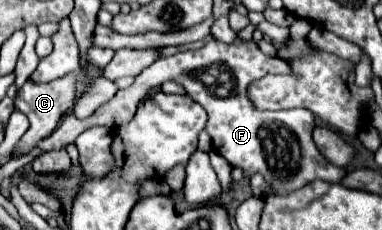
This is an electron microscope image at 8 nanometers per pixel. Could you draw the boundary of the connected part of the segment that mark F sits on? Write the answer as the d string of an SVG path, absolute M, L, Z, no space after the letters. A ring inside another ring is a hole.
M236 39L232 45L226 45L222 41L208 41L202 49L188 49L180 51L172 57L160 57L152 67L146 67L134 81L132 87L118 91L108 103L98 107L88 119L78 119L76 115L68 113L60 127L46 139L40 139L36 143L38 149L60 149L76 141L76 137L94 127L118 127L122 123L128 123L134 117L134 109L144 101L146 95L150 95L156 87L160 87L164 81L174 79L184 85L186 93L192 95L206 111L208 111L208 125L206 131L212 137L214 149L232 165L240 167L246 177L252 177L254 173L260 173L266 183L272 187L278 195L288 195L304 185L308 185L314 179L322 179L328 183L340 183L346 175L346 169L332 165L330 161L320 155L312 141L312 129L316 127L316 117L308 109L290 109L290 111L256 111L250 105L250 99L246 95L248 83L268 75L268 73L290 73L290 65L284 59L268 57L264 55L254 41L244 43Z

